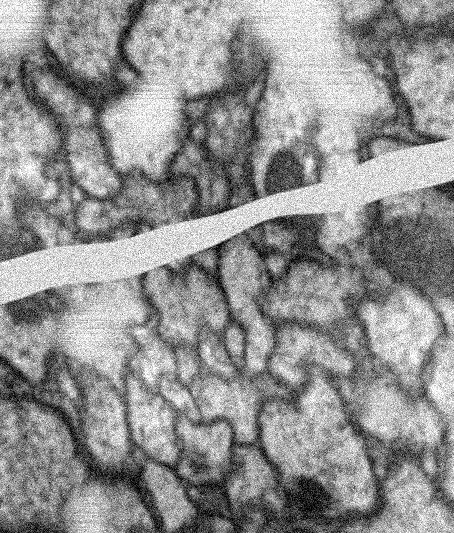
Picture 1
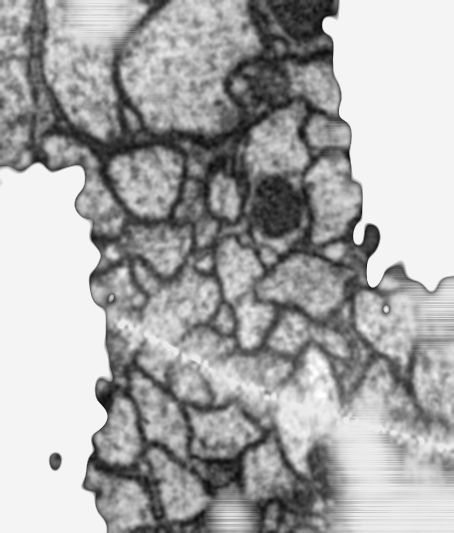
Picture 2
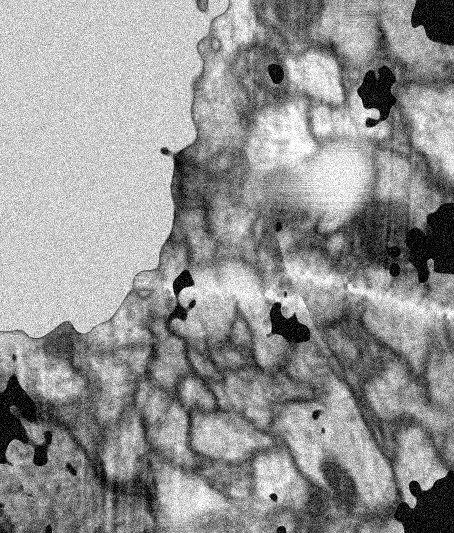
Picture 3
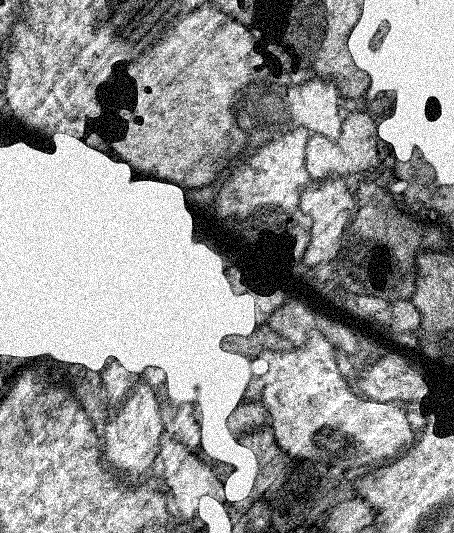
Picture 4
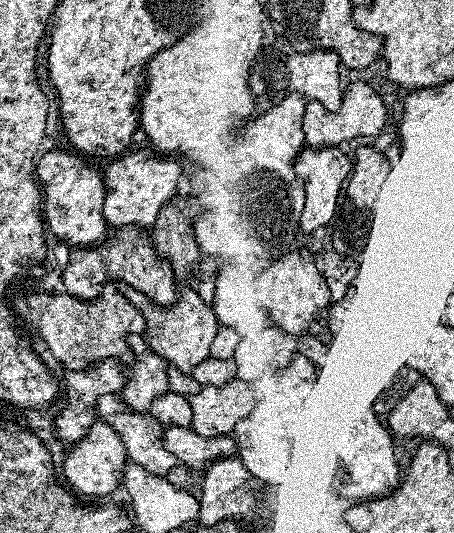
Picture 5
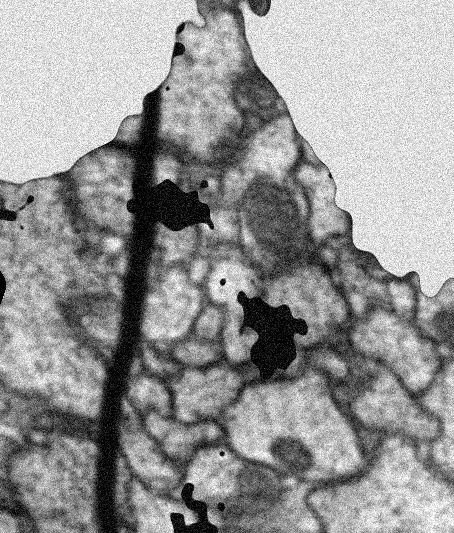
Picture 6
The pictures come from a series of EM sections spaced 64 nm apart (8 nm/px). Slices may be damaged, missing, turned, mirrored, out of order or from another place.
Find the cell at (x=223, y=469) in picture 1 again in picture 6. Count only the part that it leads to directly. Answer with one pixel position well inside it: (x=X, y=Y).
(x=182, y=443)

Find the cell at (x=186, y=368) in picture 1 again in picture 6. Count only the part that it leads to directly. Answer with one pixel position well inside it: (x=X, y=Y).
(x=160, y=367)

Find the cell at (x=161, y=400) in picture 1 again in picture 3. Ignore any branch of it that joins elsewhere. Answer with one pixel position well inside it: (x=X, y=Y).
(x=167, y=429)

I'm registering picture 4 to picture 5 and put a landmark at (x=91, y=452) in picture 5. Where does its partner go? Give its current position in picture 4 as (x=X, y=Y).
(x=134, y=430)

